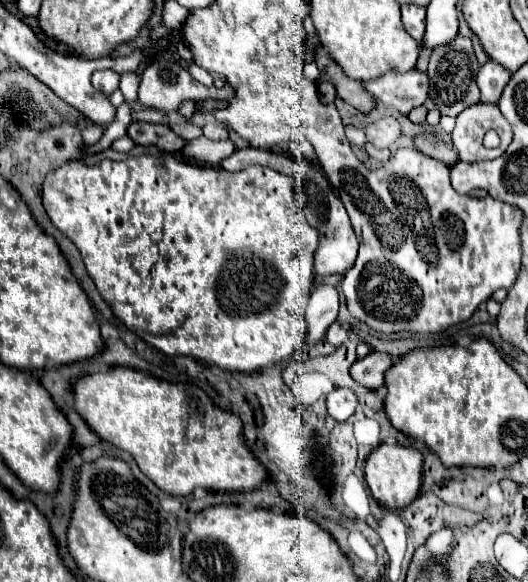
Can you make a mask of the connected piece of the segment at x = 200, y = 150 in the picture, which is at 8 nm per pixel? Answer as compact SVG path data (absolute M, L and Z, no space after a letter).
M201 136L201 138L187 142L179 154L199 166L219 166L221 164L219 160L225 160L227 156L231 156L233 150L235 148L233 148L231 140L213 142L213 140L207 140L205 136Z

